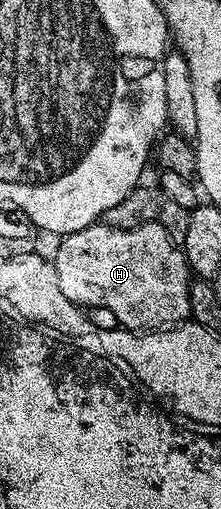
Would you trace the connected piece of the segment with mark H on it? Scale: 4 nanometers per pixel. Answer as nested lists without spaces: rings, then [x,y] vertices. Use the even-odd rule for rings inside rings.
[[[96,224],[81,232],[73,232],[62,239],[55,250],[53,265],[61,292],[76,306],[109,308],[117,316],[120,327],[132,332],[154,332],[171,328],[192,317],[191,283],[193,271],[187,255],[169,236],[161,224],[145,224],[132,230],[118,230],[106,224]]]

